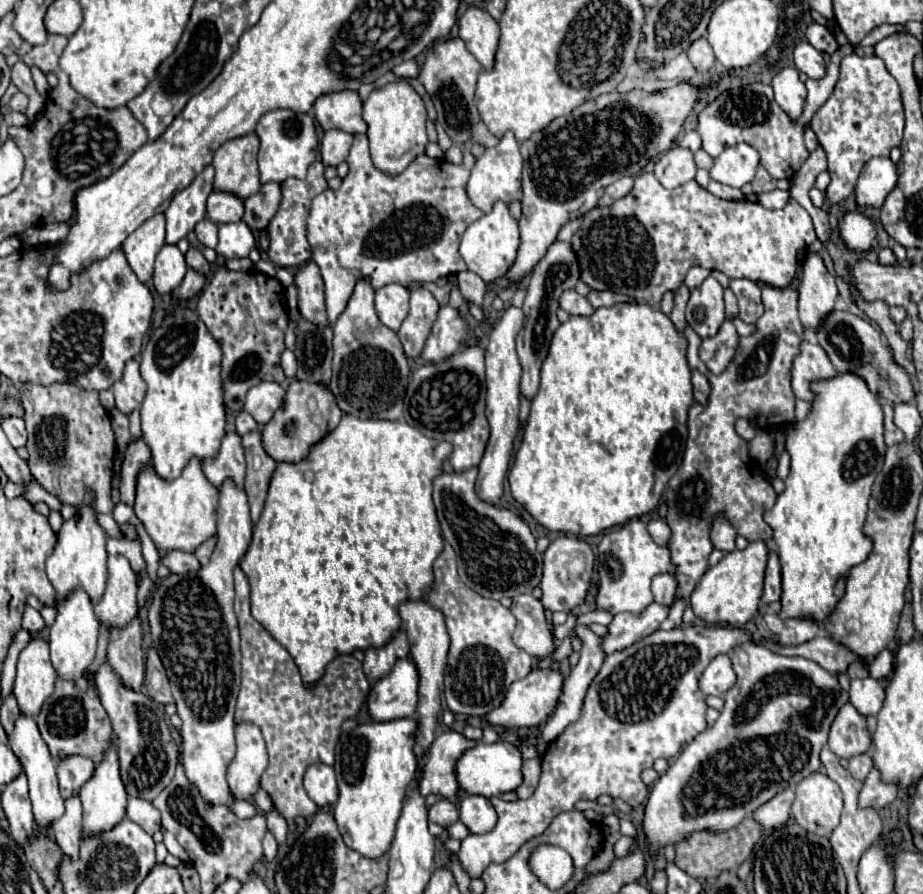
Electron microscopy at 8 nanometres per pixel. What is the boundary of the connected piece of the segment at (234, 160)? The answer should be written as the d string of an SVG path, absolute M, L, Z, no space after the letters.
M255 133L231 139L213 153L213 191L231 193L239 199L255 195L261 187L257 171L259 139Z

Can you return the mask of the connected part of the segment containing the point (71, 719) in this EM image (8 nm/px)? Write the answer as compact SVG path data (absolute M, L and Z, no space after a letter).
M81 677L77 681L57 679L53 695L43 703L37 725L55 761L65 759L67 755L83 755L93 763L99 763L113 739L111 719L99 701L95 683L89 677Z

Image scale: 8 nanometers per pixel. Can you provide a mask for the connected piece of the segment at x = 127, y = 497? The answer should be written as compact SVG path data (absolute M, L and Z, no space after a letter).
M143 439L129 443L127 453L125 453L125 461L123 461L123 469L121 469L121 487L119 487L121 503L133 507L137 475L147 467L149 461L151 461L151 451Z

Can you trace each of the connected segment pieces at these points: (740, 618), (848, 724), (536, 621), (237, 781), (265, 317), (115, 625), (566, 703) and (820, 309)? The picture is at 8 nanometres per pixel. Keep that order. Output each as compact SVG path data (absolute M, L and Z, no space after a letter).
M753 541L745 549L735 549L725 553L725 557L705 571L699 585L691 595L691 607L699 619L715 625L733 625L743 627L757 615L759 601L763 595L763 577L767 567L769 549L763 541Z
M847 703L845 707L841 707L837 719L831 725L829 749L841 759L851 759L865 753L869 745L871 735L867 731L865 717L851 703Z
M519 595L513 599L511 611L517 617L517 629L513 633L515 645L535 659L551 655L555 651L555 643L547 627L541 601L533 599L533 595Z
M241 723L235 727L237 755L229 765L227 781L235 799L251 799L259 789L259 779L267 769L267 751L259 727Z
M219 267L199 297L197 315L203 319L223 351L221 379L227 409L241 411L247 391L261 381L285 381L281 353L285 349L283 337L287 331L287 299L285 287L275 277L267 277L257 269L237 273Z
M117 555L108 559L109 581L101 603L95 605L95 617L113 631L127 627L137 615L137 575L125 557Z
M577 625L577 637L581 639L581 659L579 659L579 663L573 667L571 675L567 677L567 681L565 681L565 685L563 685L563 695L561 695L559 707L555 709L555 713L547 719L547 723L545 723L543 729L541 729L541 737L543 737L545 743L555 741L555 739L565 731L565 727L567 727L569 723L573 723L573 721L579 719L579 711L581 711L581 707L583 707L583 697L585 697L585 693L587 693L591 681L593 681L595 675L599 673L601 663L603 663L603 659L605 659L603 647L599 647L599 637L589 629L589 625Z
M807 253L803 267L801 267L801 275L799 275L799 319L803 323L803 327L807 331L817 331L819 325L823 323L823 319L833 311L835 299L839 297L837 285L835 285L835 277L827 271L823 259L819 253Z

